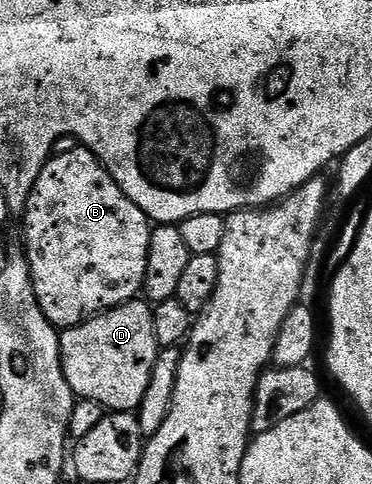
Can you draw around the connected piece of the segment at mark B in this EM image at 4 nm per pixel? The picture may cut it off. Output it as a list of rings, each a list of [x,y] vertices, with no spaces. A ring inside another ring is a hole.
[[[75,148],[76,150],[64,150],[53,153],[40,169],[38,180],[32,185],[32,193],[28,196],[28,208],[22,215],[24,221],[24,238],[22,245],[28,255],[28,268],[32,273],[32,287],[36,293],[38,304],[42,308],[44,315],[52,321],[52,325],[57,328],[67,328],[82,322],[93,314],[103,314],[105,310],[112,310],[115,306],[120,306],[123,302],[131,302],[143,291],[144,277],[146,276],[146,260],[150,252],[150,236],[152,235],[153,223],[118,188],[118,184],[110,176],[110,172],[95,158],[91,150]]]

